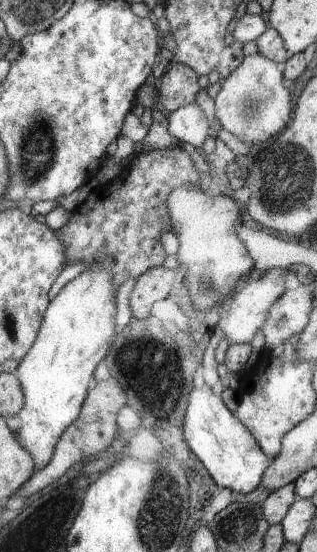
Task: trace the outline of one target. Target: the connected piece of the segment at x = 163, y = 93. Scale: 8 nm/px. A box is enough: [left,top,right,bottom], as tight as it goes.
[156,63,202,115]

